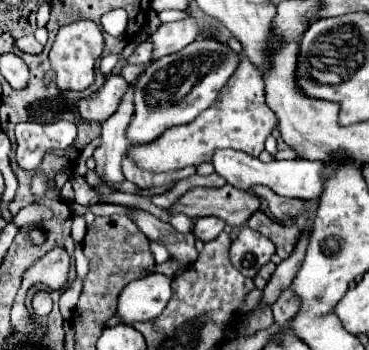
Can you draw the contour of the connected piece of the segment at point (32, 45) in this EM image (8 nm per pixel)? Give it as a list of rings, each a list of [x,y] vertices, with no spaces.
[[[31,34],[31,36],[23,36],[23,38],[19,38],[19,40],[17,40],[17,46],[19,46],[19,50],[29,52],[29,54],[39,54],[39,52],[43,50],[43,46],[35,40],[33,34]]]

